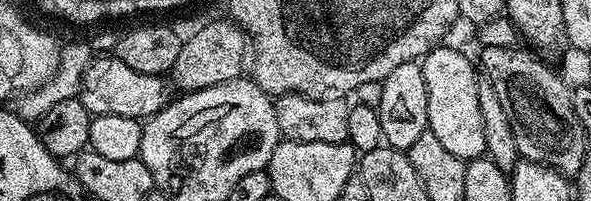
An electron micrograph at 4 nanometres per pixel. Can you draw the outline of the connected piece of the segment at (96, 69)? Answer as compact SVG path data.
M108 53L101 59L100 56L93 58L89 63L78 97L91 116L113 115L143 120L158 114L170 102L168 91L169 84L161 76L138 73L138 69L130 69L130 65L126 65L126 61L119 59L115 53Z

